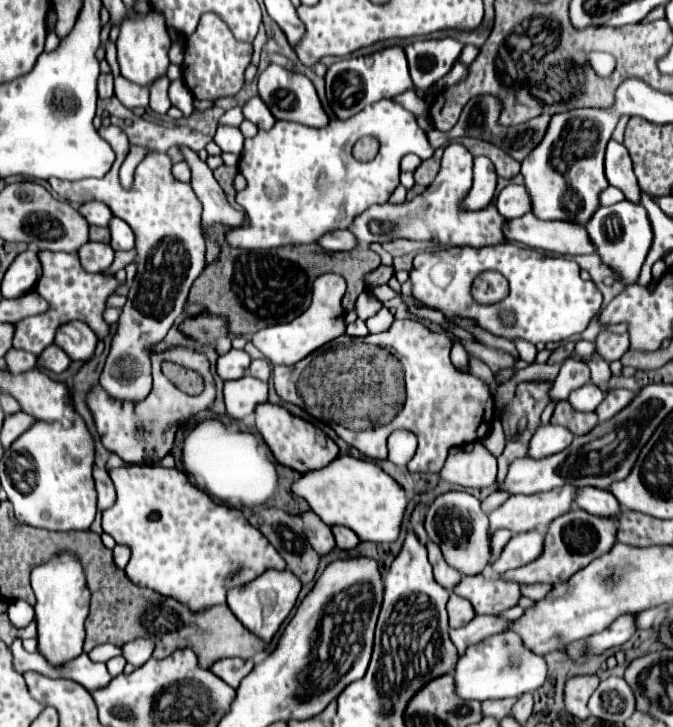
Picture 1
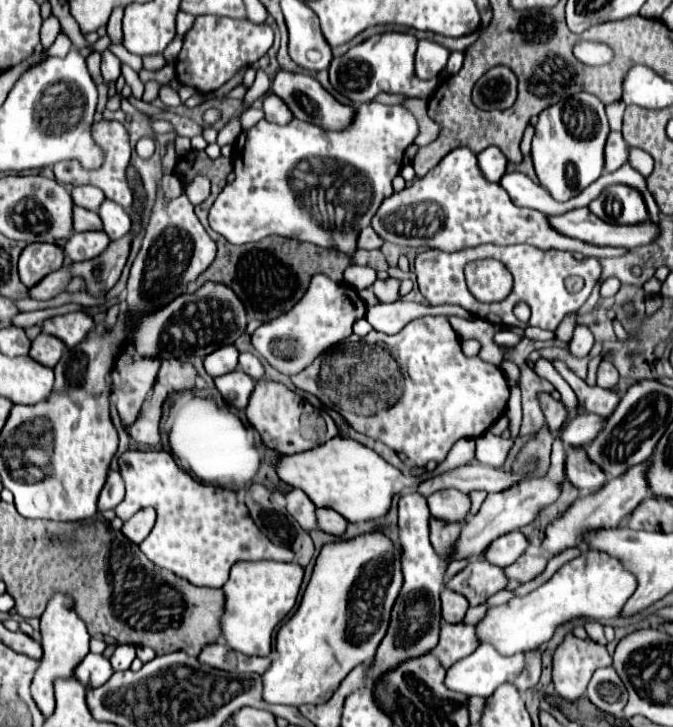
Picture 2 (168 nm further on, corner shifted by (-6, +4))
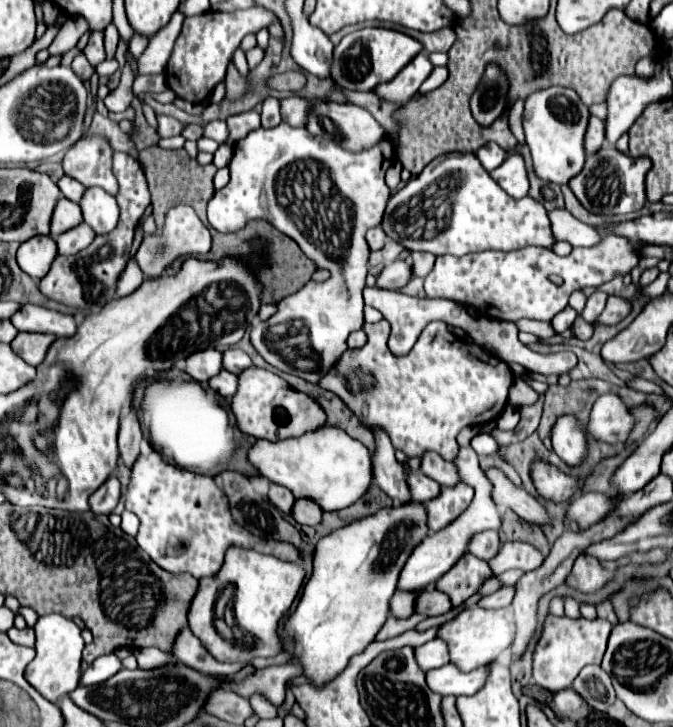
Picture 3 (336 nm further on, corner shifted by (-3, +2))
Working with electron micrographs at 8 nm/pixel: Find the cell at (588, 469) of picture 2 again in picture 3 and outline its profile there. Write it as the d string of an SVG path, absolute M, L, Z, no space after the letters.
M566 415L556 421L552 429L552 447L566 465L578 467L580 463L584 463L588 455L588 441L574 417Z

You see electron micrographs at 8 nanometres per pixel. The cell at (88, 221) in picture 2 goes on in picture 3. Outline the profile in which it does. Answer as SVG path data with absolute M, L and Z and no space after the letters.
M62 197L62 199L58 201L56 211L54 211L54 223L50 225L52 235L58 237L58 235L62 235L62 231L66 233L66 231L78 227L82 221L84 221L84 219L82 219L82 209L80 209L80 205L68 201L66 197Z

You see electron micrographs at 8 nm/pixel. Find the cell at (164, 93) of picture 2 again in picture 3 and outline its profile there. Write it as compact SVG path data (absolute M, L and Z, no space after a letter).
M140 75L134 85L134 95L140 97L140 95L146 95L146 93L164 93L168 87L166 87L166 77L164 75Z

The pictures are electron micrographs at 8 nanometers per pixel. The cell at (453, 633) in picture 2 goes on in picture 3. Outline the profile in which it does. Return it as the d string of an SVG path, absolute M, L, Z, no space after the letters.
M432 639L432 641L416 647L414 653L416 653L418 665L420 665L424 671L438 669L438 667L450 663L448 645L446 645L446 641L442 641L442 639Z

